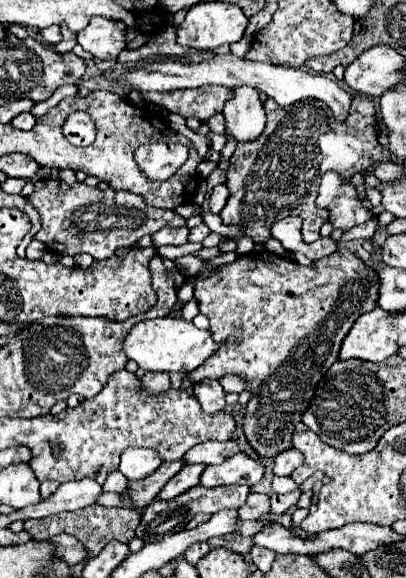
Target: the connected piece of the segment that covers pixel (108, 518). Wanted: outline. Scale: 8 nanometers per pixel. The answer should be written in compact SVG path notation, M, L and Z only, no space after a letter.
M92 505L86 509L78 509L78 511L64 511L52 517L44 517L44 519L26 519L24 521L24 531L28 531L32 535L32 539L50 539L54 535L60 533L68 533L78 537L78 541L82 541L82 545L86 545L90 557L94 557L108 541L122 541L128 543L134 537L134 529L138 527L138 515L134 511L128 509L118 509L118 507L102 507L102 505Z

